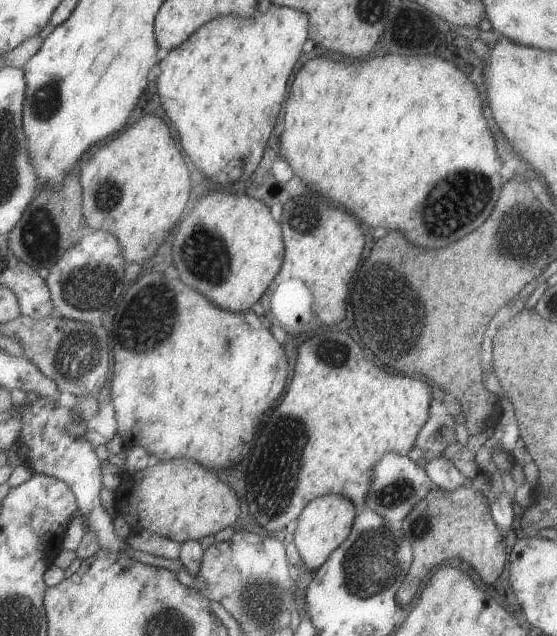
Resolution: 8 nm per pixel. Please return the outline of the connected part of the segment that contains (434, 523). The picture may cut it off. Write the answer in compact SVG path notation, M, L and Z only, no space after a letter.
M470 486L460 487L452 492L433 487L426 496L412 507L401 522L402 534L411 546L411 565L402 584L395 594L395 603L406 605L418 593L418 585L430 572L430 569L446 565L448 559L465 561L482 577L484 583L494 583L504 569L506 549L503 532L500 532L492 517L485 495Z

